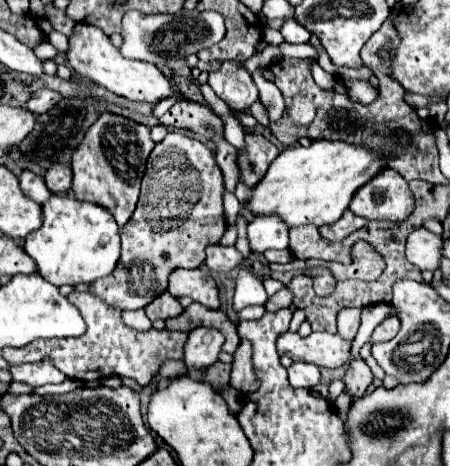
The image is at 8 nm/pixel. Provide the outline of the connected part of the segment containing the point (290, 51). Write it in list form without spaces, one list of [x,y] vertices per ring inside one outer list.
[[[282,42],[280,44],[280,52],[282,56],[288,56],[288,58],[316,58],[316,50],[310,46],[310,44],[288,44],[288,42]]]

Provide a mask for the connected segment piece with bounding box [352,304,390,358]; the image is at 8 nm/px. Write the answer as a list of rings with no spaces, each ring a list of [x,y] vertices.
[[[372,304],[368,308],[362,310],[362,326],[352,342],[352,358],[356,358],[360,354],[360,348],[370,340],[370,334],[374,332],[374,328],[390,314],[388,304]]]

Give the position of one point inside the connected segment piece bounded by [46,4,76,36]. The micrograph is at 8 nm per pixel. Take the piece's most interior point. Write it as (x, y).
(60, 22)

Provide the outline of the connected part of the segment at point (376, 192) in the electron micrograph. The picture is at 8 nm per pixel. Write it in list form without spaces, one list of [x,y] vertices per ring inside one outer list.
[[[384,168],[380,176],[374,176],[356,190],[350,208],[354,214],[368,220],[400,222],[412,212],[414,200],[406,180],[396,170]]]

